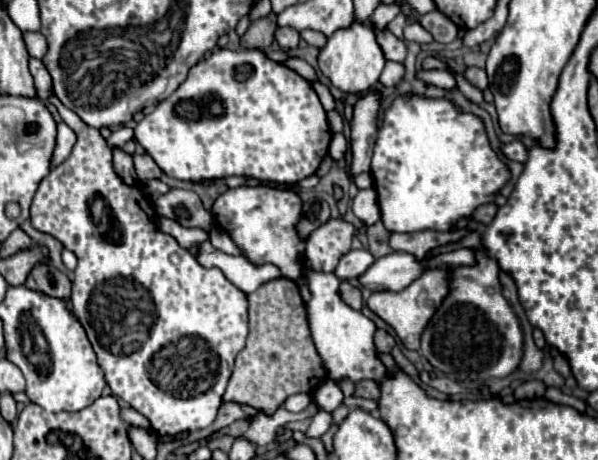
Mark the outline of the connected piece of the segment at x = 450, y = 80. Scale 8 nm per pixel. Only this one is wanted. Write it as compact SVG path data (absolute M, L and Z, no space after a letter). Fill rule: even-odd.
M421 69L421 71L417 71L415 77L421 79L421 81L425 81L425 83L429 83L429 85L433 83L433 85L443 87L443 89L455 87L455 77L449 71L425 71L425 69Z

